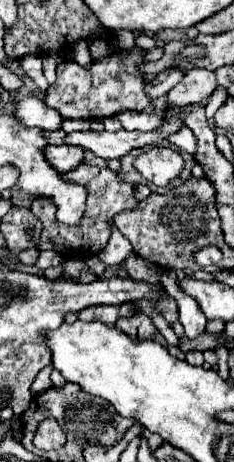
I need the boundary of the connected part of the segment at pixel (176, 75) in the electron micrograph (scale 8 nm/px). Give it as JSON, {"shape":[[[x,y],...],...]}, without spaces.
{"shape":[[[168,69],[168,71],[156,75],[154,79],[146,81],[146,95],[150,95],[150,101],[156,101],[160,95],[166,95],[182,77],[184,77],[182,71]]]}

